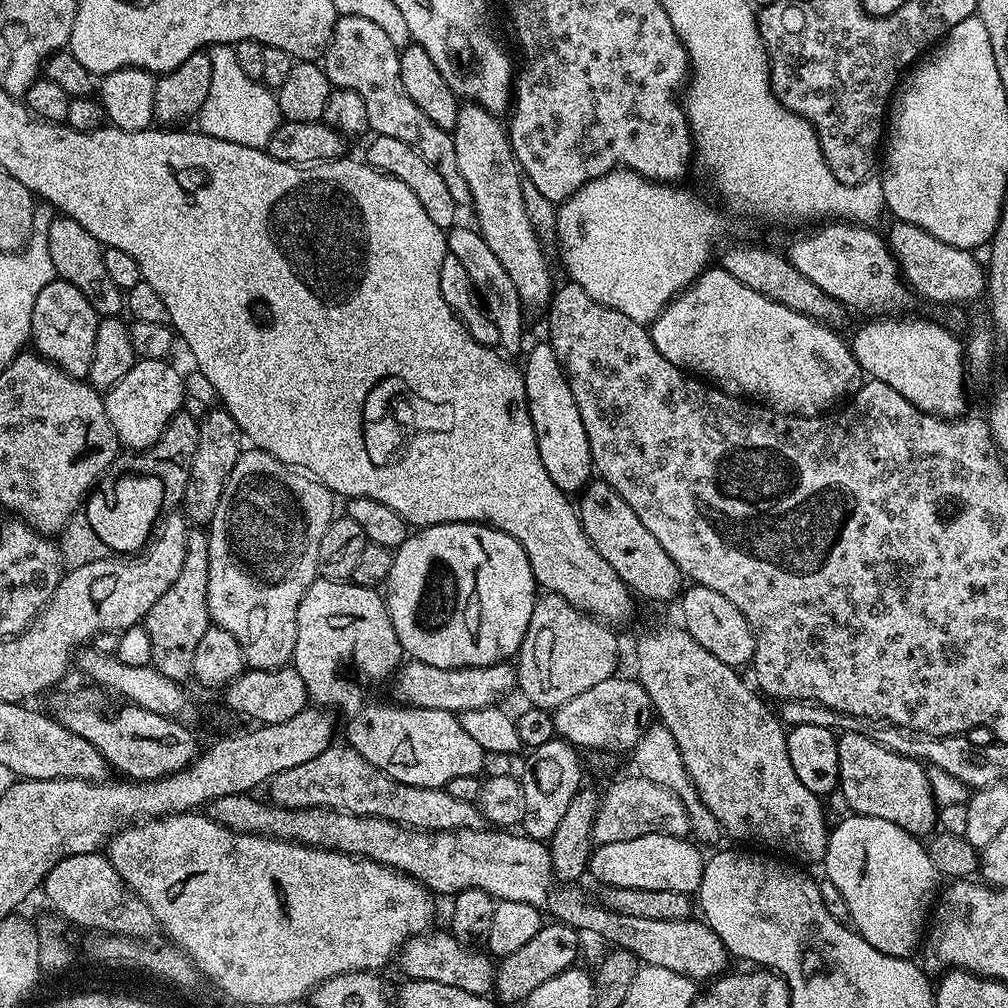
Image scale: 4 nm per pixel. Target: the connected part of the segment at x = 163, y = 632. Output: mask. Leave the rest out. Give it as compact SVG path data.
M204 530L189 531L182 574L178 574L170 588L150 606L142 621L146 634L150 634L151 665L168 679L184 682L192 676L194 649L210 626L206 606L208 574L208 533Z

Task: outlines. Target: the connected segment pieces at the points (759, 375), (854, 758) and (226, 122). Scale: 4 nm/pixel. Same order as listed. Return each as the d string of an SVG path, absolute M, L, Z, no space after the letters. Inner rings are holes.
M719 266L709 267L689 288L684 289L664 309L664 313L652 321L650 331L658 354L662 354L666 362L674 362L674 366L703 378L732 396L755 398L775 411L790 416L819 416L827 413L833 406L839 405L858 384L858 369L851 347L845 341L843 344L832 333L835 331L829 325L790 310L758 294L758 290L750 290L750 286L742 286L734 274Z
M844 730L838 736L839 795L844 795L857 816L886 818L911 836L931 837L938 828L938 805L928 781L928 768L921 761L882 746L875 735L856 731Z
M231 44L211 45L210 94L198 113L199 131L207 136L222 138L222 142L238 142L238 146L267 149L274 130L282 123L276 92L261 81L246 78L238 66L235 47Z

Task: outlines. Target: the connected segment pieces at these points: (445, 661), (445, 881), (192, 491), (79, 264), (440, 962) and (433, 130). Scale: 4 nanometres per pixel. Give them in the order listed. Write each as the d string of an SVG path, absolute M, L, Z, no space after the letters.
M430 524L413 531L400 544L400 547L395 549L386 585L388 613L394 630L398 634L401 649L413 660L443 668L477 668L511 661L520 651L526 634L526 626L530 626L530 614L534 614L537 599L538 585L530 570L526 550L522 550L522 546L517 540L510 538L510 534L492 528L488 524Z
M230 794L217 800L209 800L206 805L206 815L214 822L235 832L269 836L275 840L292 840L295 844L308 844L311 848L332 848L336 852L349 852L351 856L361 856L385 864L395 872L404 872L407 876L414 877L433 894L439 892L455 894L462 890L478 888L497 901L526 902L535 908L545 907L546 910L548 908L553 921L569 924L581 934L589 932L592 936L601 936L602 939L609 940L609 945L630 950L640 959L641 965L674 970L675 973L682 974L695 982L702 982L718 975L727 966L728 960L730 961L729 950L722 942L722 938L718 938L718 934L714 934L712 927L703 919L634 918L630 914L608 911L593 897L591 900L582 889L576 888L580 886L575 883L558 883L555 874L552 873L552 854L549 845L543 840L532 840L529 836L517 834L512 830L493 830L488 826L463 828L453 832L421 832L418 828L407 828L405 824L395 824L392 820L377 816L355 816L349 812L335 812L333 808L283 808L267 799L255 800L254 797L252 794Z
M212 406L205 412L208 413L204 417L201 415L198 420L198 446L194 452L194 462L182 501L183 515L196 526L212 523L212 515L214 510L218 510L218 498L222 498L226 478L230 478L234 462L238 462L241 452L246 448L244 433L240 431L238 422L234 422L234 418L223 406Z
M63 214L55 217L57 220L46 229L48 237L48 253L50 262L54 262L54 270L59 279L70 282L70 286L78 286L82 294L86 296L86 302L94 306L97 316L120 316L126 308L125 293L110 279L110 274L106 271L104 261L104 245L86 230L86 226L78 226L74 218Z
M429 930L419 936L412 936L401 946L398 964L400 960L400 968L405 972L403 975L410 980L442 982L442 986L458 986L470 994L488 996L496 982L493 957L480 950L469 950L452 937L451 931L436 931Z
M340 16L332 31L332 41L328 51L322 57L322 67L328 82L333 88L354 90L354 94L362 94L362 102L366 102L366 118L369 129L377 136L399 138L406 142L446 182L450 189L450 198L454 198L457 209L464 210L471 205L470 186L466 186L466 178L462 178L462 170L458 170L458 158L454 154L452 133L434 126L418 106L414 106L410 94L406 94L406 86L402 86L400 73L401 49L390 42L390 37L367 18L357 16Z

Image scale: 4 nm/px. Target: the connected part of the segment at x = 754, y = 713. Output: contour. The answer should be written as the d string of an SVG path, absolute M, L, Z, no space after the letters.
M682 626L656 628L653 632L646 633L636 644L635 679L639 680L640 685L646 690L648 703L654 716L656 712L655 719L664 724L666 730L670 730L670 734L674 734L674 742L678 742L680 757L686 766L686 774L690 774L690 778L700 795L700 801L708 808L709 817L719 827L721 824L736 840L753 840L754 843L761 844L764 847L761 849L771 850L773 853L785 852L786 855L793 856L796 860L823 861L828 845L830 823L828 824L827 818L824 817L824 808L820 805L823 804L821 797L815 796L810 790L806 790L806 786L802 786L798 774L794 774L794 769L790 766L790 754L786 754L788 733L779 715L773 709L772 712L768 709L769 701L749 681L748 685L740 675L741 673L737 669L726 666L726 662L718 662L718 658L714 658L714 654L710 654L710 650L698 646L698 642L694 642L694 638L690 638L690 634Z

